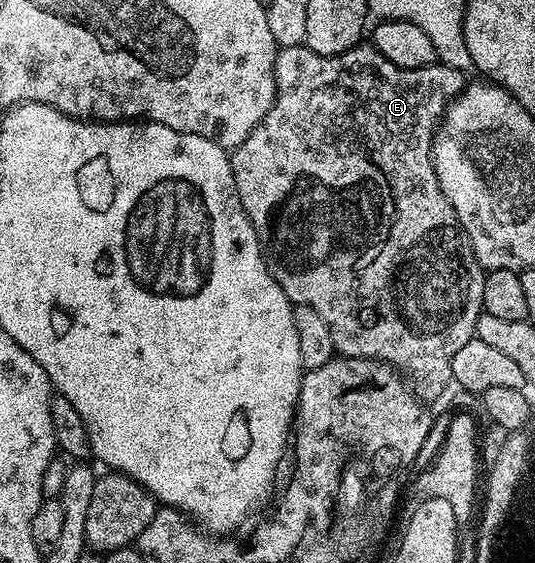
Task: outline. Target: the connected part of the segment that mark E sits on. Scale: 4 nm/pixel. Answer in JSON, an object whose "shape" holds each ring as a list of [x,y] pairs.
{"shape":[[[370,43],[356,44],[334,57],[316,55],[316,51],[305,44],[284,47],[276,55],[276,95],[268,115],[264,115],[252,135],[248,135],[248,139],[244,139],[244,143],[240,143],[240,147],[230,153],[230,166],[240,203],[262,244],[266,267],[276,283],[280,283],[291,305],[312,307],[312,311],[317,311],[324,318],[324,323],[328,323],[328,331],[332,331],[334,348],[341,356],[383,361],[411,378],[419,377],[434,393],[440,392],[442,380],[450,377],[452,355],[456,355],[464,343],[475,340],[474,328],[476,319],[482,313],[484,279],[487,275],[487,270],[483,269],[472,251],[460,219],[456,219],[452,203],[448,203],[444,191],[440,191],[432,156],[434,134],[438,132],[447,105],[466,88],[466,76],[463,70],[441,63],[425,65],[419,69],[396,67],[396,63],[380,55],[380,51]]]}

